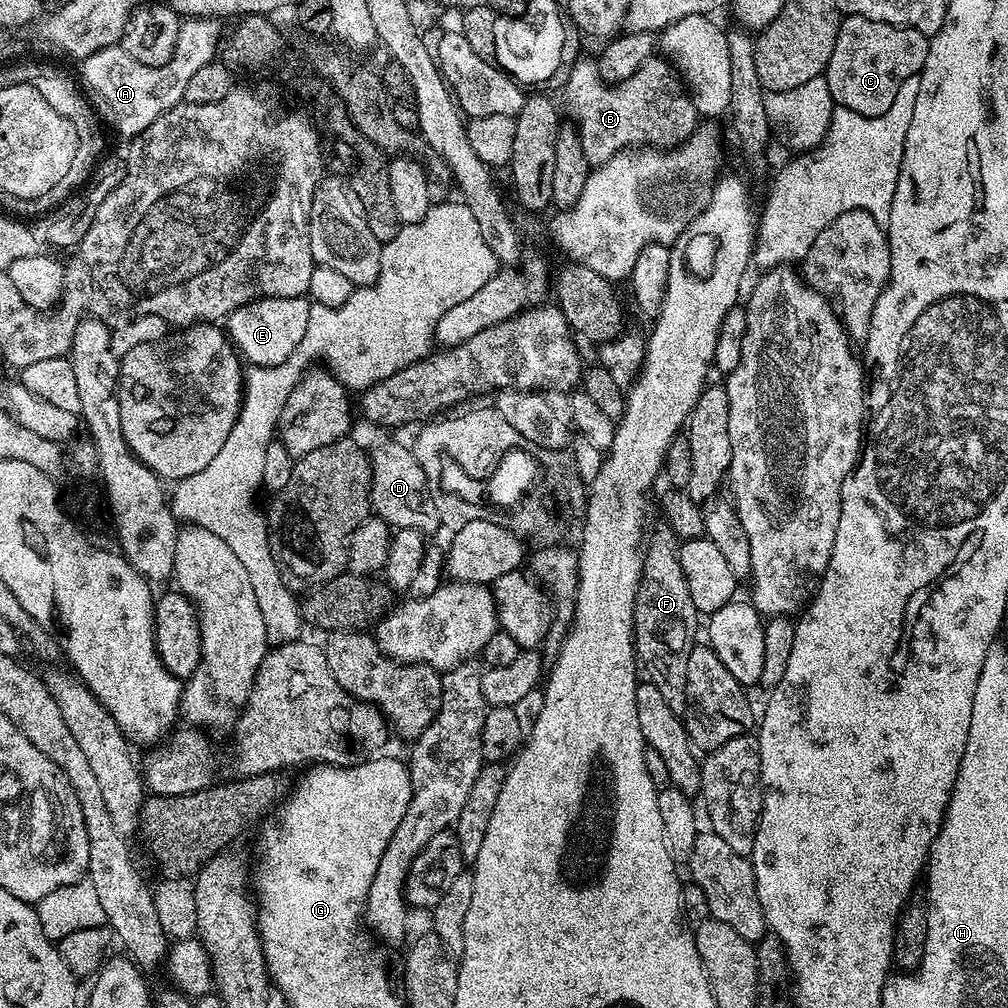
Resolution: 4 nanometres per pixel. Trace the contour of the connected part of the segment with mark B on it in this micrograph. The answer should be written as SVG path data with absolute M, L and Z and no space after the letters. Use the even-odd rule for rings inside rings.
M654 56L622 84L611 86L602 80L595 59L591 57L579 57L569 72L564 84L564 104L572 115L571 123L592 166L605 164L610 157L633 146L675 148L691 138L698 127L698 115L688 94L679 96L668 92L663 96L660 93L660 88L680 88L682 84L675 67L667 59ZM648 96L652 96L652 100L648 100Z

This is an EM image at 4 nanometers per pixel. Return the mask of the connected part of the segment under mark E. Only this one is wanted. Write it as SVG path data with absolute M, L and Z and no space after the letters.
M263 296L261 300L252 300L250 303L234 309L226 317L226 331L229 340L232 342L232 347L249 365L257 368L273 368L282 362L286 362L286 358L290 358L294 354L294 350L298 350L298 346L306 334L306 326L310 323L312 305L313 301L308 296L299 296L298 298Z

